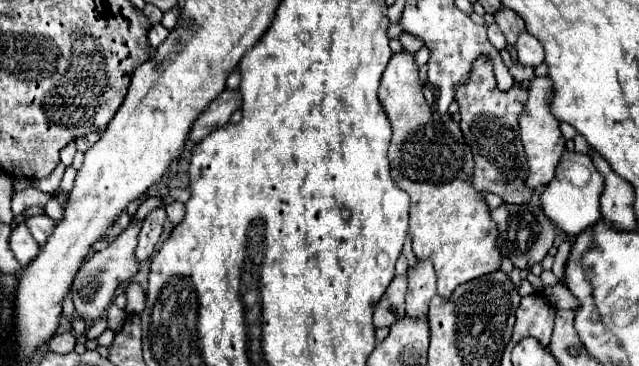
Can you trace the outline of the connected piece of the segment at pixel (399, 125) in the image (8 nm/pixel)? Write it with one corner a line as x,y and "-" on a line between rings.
402,49
392,55
378,95
392,123
390,173
394,183
410,195
410,233
414,237
416,259
430,259
434,263
438,295
448,299
458,285
498,271
502,263
496,245
498,227
490,217
486,199
472,187
472,151
454,119
434,119
422,95
414,53

